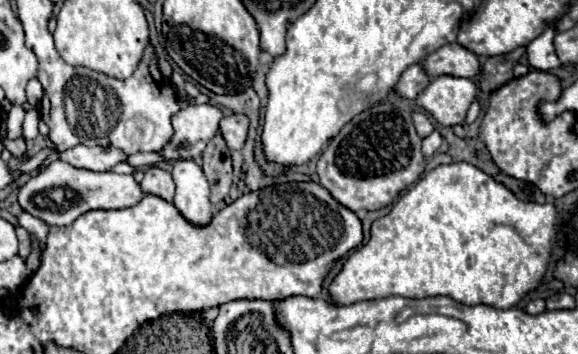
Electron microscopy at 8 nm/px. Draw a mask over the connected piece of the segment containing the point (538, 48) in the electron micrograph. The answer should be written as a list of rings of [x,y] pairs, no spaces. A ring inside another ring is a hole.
[[[546,28],[538,38],[534,38],[528,46],[526,46],[526,54],[528,54],[528,62],[532,68],[536,70],[552,70],[558,68],[560,62],[556,58],[554,46],[552,46],[552,34],[554,28]]]

